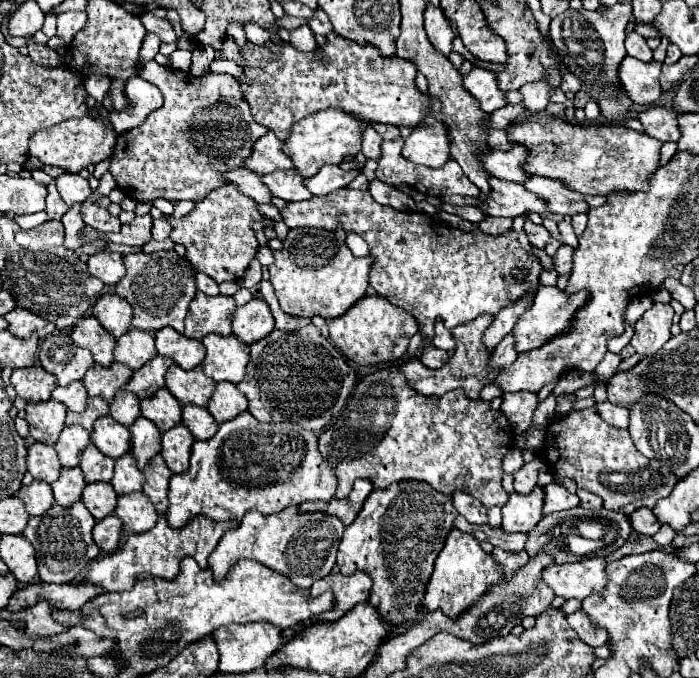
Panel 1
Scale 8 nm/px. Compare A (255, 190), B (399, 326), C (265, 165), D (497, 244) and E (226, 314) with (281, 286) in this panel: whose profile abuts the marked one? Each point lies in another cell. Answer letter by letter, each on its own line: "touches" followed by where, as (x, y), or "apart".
A: apart
B: touches (348, 309)
C: apart
D: touches (313, 226)
E: apart

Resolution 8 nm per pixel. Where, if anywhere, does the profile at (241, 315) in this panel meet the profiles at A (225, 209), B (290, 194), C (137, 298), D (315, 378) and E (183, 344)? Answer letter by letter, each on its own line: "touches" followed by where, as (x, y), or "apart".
A: apart
B: apart
C: apart
D: touches (262, 338)
E: apart

